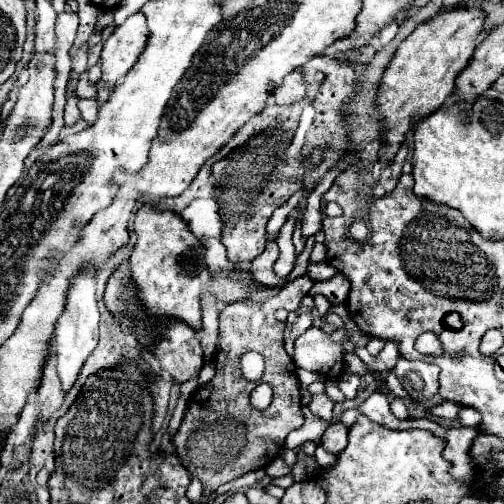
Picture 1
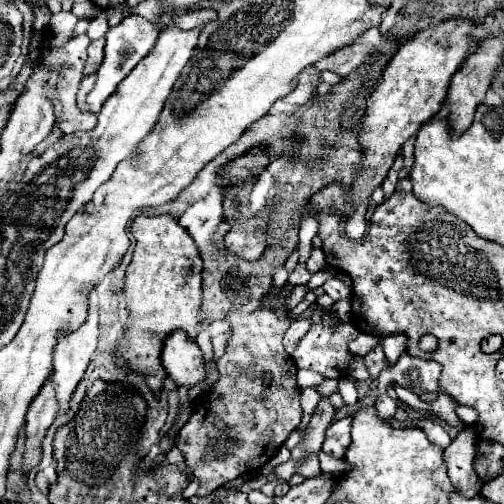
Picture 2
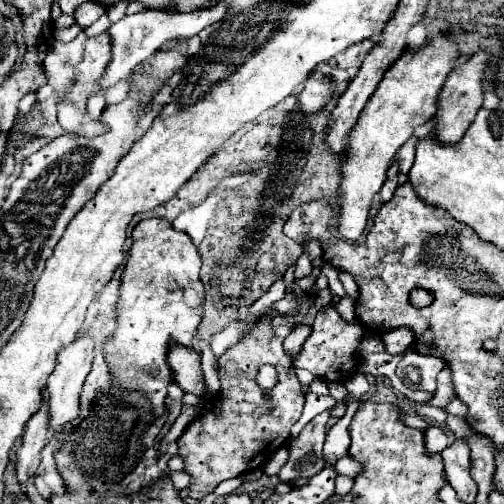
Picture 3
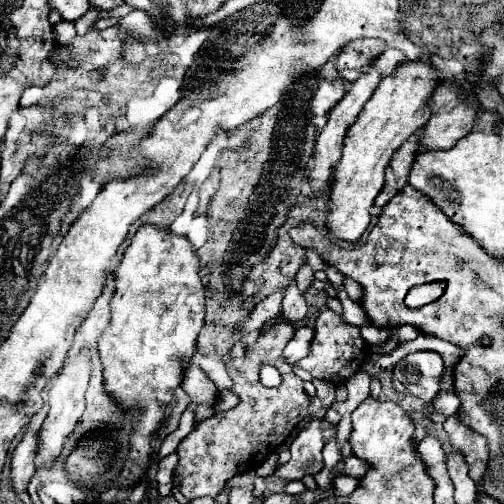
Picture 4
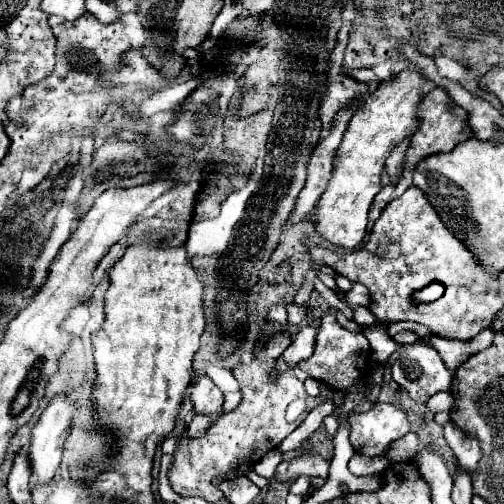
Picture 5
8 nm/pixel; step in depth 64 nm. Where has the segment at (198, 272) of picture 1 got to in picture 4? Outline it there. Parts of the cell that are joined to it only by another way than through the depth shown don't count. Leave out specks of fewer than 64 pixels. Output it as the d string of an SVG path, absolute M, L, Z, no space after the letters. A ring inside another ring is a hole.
M142 224L116 268L116 292L112 298L110 328L98 340L104 364L104 388L126 410L136 408L138 416L130 438L130 454L124 474L114 486L126 480L138 482L150 464L150 436L164 420L166 406L174 400L172 390L180 386L184 360L196 346L196 336L204 324L206 288L198 276L198 256L186 236L176 236L154 224Z

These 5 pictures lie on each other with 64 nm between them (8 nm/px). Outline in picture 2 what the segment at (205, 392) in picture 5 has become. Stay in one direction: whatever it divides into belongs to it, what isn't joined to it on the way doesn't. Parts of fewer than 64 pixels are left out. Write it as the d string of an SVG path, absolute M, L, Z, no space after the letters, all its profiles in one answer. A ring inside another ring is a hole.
M174 330L162 344L162 366L176 386L194 386L204 380L204 358L196 340L190 340L184 330Z

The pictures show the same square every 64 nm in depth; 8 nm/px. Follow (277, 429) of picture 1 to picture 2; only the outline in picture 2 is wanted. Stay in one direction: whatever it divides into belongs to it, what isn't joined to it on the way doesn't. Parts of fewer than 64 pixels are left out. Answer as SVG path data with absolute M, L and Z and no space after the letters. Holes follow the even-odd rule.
M294 286L294 288L290 290L290 294L284 298L284 306L286 306L286 308L296 308L296 304L306 296L306 292L308 292L306 286ZM242 306L226 314L230 324L230 340L224 356L218 360L218 382L192 400L192 416L180 428L176 446L184 454L190 472L200 480L198 496L208 496L222 484L246 476L276 456L292 430L302 420L300 388L296 382L296 366L284 350L282 338L290 318L276 318L272 308L258 306L246 312ZM256 360L256 370L252 362ZM264 374L270 374L270 386L264 386Z

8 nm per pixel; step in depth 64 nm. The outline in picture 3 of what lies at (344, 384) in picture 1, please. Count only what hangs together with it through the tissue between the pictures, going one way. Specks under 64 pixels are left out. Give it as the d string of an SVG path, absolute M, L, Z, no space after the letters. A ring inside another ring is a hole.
M348 394L346 396L346 404L348 404L346 414L326 434L324 454L326 454L326 462L330 462L330 466L336 460L344 458L348 454L348 448L350 448L350 432L348 432L348 426L350 426L350 420L352 420L354 412L358 410L359 401Z

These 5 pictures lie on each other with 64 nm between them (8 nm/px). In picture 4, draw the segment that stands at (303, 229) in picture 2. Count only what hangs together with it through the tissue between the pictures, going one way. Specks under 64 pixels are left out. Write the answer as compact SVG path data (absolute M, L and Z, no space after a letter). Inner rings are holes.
M302 264L302 266L300 266L300 270L298 270L298 272L296 272L296 276L294 276L298 290L300 290L300 292L304 292L304 290L310 286L312 278L314 278L314 270L312 270L308 264Z

